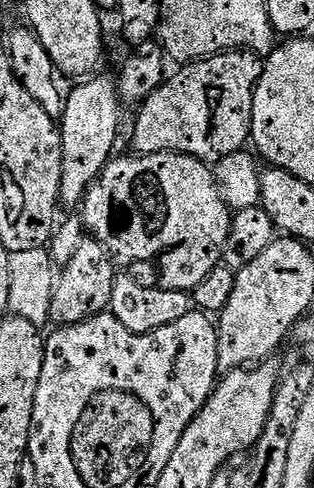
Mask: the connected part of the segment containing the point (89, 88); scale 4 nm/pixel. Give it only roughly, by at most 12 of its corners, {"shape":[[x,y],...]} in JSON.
{"shape":[[113,78],[74,89],[61,119],[60,189],[80,204],[111,161],[123,98]]}

